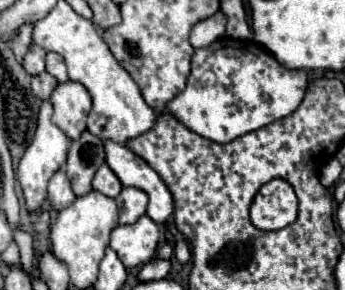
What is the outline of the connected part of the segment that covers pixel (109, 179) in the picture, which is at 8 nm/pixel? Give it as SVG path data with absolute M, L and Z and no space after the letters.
M106 164L98 168L92 186L94 186L94 190L98 190L98 192L102 192L104 196L110 196L110 198L116 198L116 196L120 194L120 190L122 190L120 180L116 178L116 174L114 174Z

